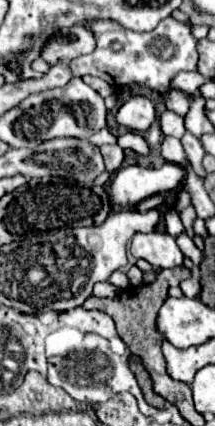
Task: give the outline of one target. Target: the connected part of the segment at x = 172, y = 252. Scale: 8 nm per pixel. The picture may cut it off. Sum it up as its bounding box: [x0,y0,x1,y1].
[131,232,183,268]

